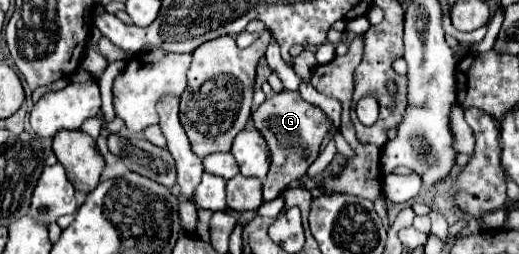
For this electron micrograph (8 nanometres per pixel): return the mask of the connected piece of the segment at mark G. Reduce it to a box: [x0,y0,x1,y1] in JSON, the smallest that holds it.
[251,91,331,201]

